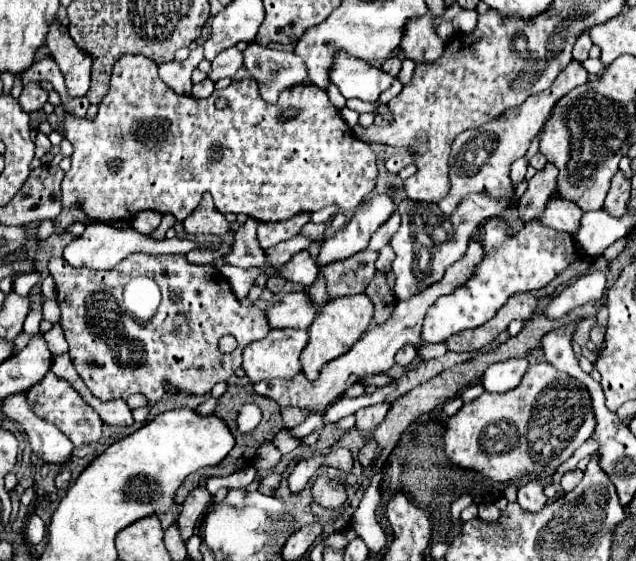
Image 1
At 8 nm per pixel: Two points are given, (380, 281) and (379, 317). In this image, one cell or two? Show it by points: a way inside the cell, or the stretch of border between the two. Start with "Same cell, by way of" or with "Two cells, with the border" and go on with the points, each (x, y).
Same cell, by way of (379, 299)

